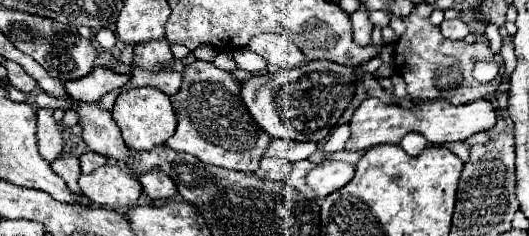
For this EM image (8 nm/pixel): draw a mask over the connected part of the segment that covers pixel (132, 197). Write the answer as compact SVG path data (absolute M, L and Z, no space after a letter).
M106 164L90 174L82 174L78 184L90 202L112 210L134 206L142 194L140 182L126 168L116 164Z

